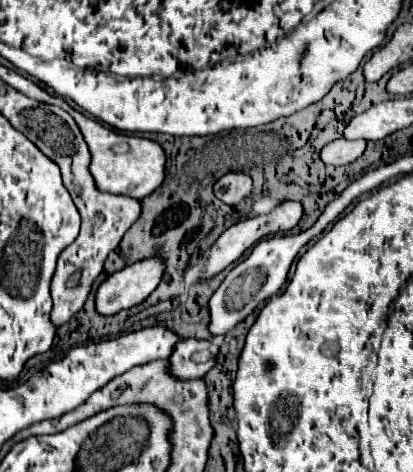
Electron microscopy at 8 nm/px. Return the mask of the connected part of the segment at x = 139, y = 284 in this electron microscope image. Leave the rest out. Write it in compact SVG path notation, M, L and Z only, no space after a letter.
M143 259L143 263L133 263L131 267L125 267L123 271L109 275L97 289L97 297L95 297L97 313L115 315L123 309L129 309L129 307L145 301L153 293L153 289L159 285L161 275L163 275L163 263L159 263L159 259Z

